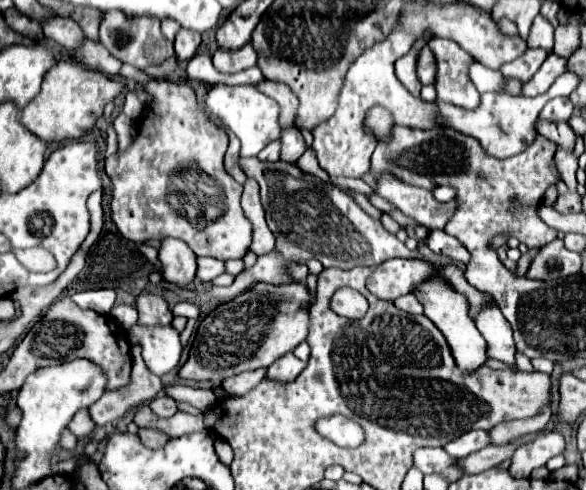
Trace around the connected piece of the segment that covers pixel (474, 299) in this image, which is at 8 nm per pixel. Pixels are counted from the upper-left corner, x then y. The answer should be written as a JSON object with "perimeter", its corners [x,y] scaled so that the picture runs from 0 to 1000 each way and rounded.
{"perimeter":[[[671,527],[671,531],[660,531],[654,539],[647,539],[640,547],[640,555],[626,567],[626,592],[650,608],[650,612],[674,612],[681,604],[691,604],[691,600],[705,600],[712,592],[712,584],[718,584],[722,576],[729,576],[732,567],[742,567],[742,563],[753,563],[763,580],[773,584],[776,596],[790,600],[800,616],[800,645],[811,653],[811,645],[828,629],[828,616],[831,608],[838,608],[831,596],[821,596],[814,588],[807,588],[797,567],[794,567],[794,555],[776,539],[776,535],[763,535],[763,539],[753,539],[753,535],[739,535],[739,531],[725,531],[725,527]]]}

